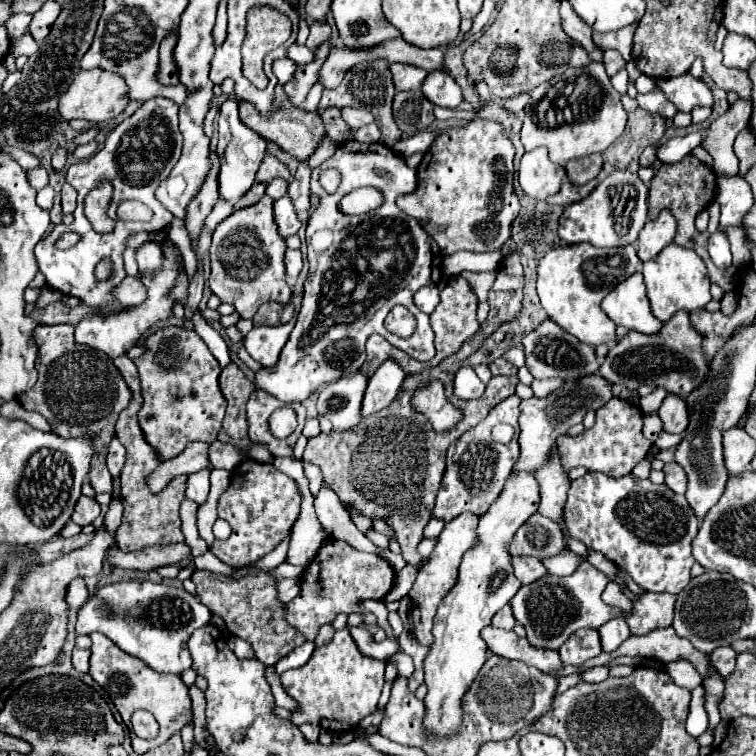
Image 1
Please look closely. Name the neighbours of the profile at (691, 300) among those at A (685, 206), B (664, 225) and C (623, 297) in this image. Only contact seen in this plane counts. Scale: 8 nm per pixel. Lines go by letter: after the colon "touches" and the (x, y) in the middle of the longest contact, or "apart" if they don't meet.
A: touches (698, 256)
B: touches (659, 252)
C: touches (648, 299)

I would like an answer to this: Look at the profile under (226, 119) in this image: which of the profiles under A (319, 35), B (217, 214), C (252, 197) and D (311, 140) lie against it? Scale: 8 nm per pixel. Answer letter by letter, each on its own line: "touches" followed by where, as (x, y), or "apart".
A: apart
B: touches (226, 200)
C: touches (245, 193)
D: touches (247, 126)

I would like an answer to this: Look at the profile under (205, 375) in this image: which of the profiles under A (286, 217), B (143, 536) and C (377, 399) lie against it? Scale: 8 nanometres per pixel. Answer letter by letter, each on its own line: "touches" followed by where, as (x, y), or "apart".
A: apart
B: touches (139, 410)
C: apart

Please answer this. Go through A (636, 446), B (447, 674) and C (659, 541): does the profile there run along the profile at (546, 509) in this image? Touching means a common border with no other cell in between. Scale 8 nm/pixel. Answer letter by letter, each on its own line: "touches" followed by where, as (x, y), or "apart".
A: touches (560, 462)
B: touches (538, 491)
C: touches (565, 500)

